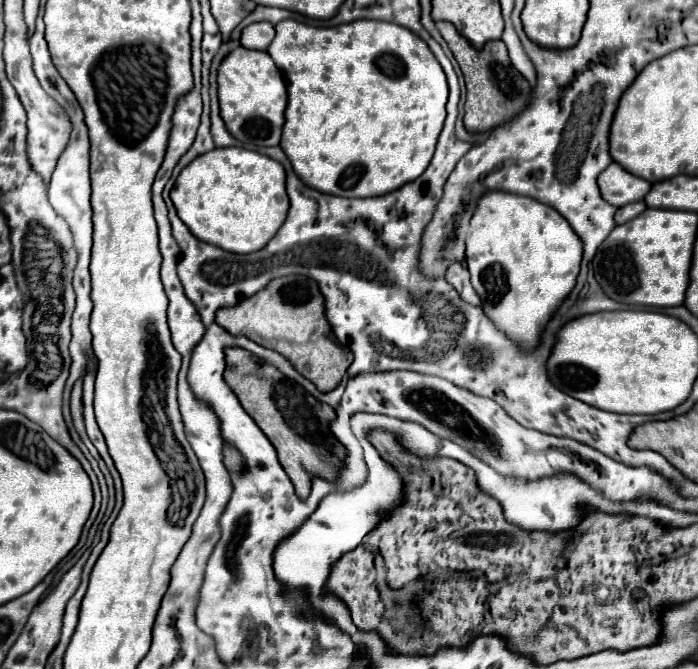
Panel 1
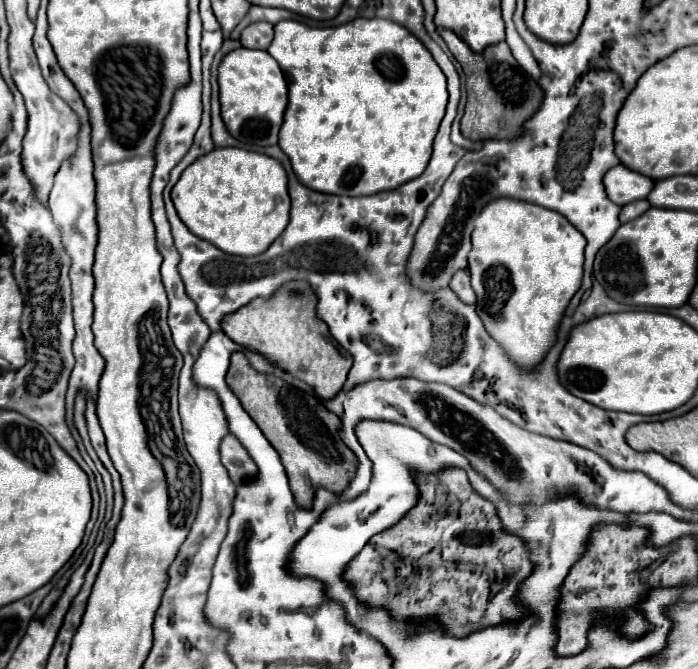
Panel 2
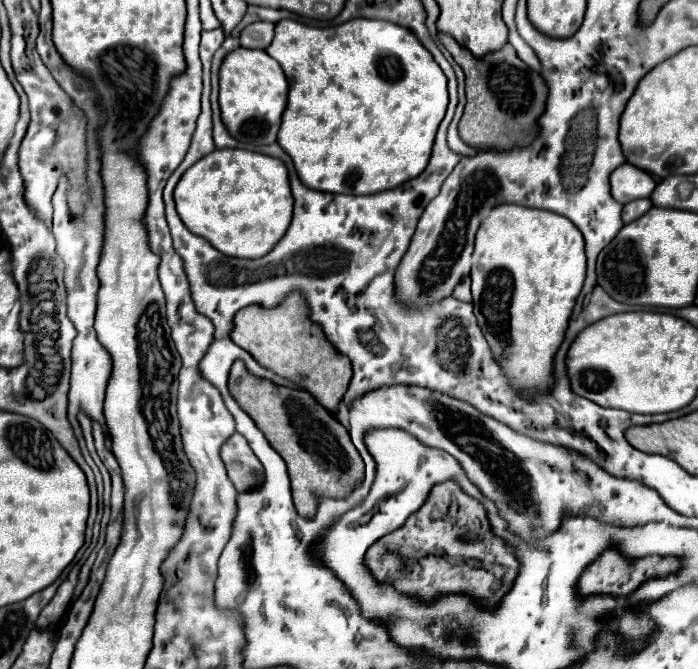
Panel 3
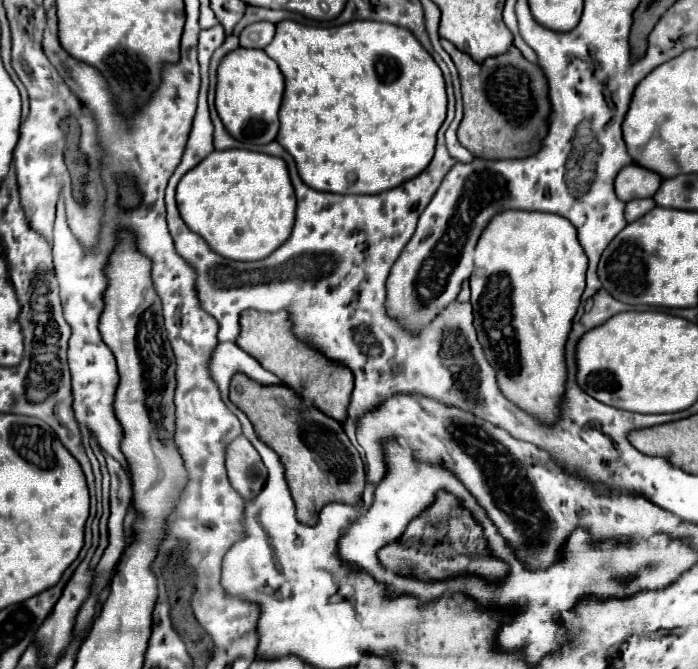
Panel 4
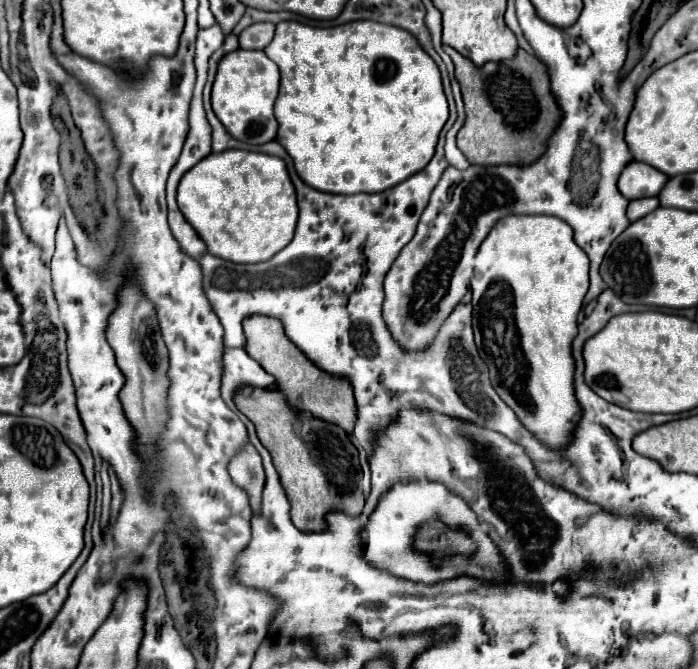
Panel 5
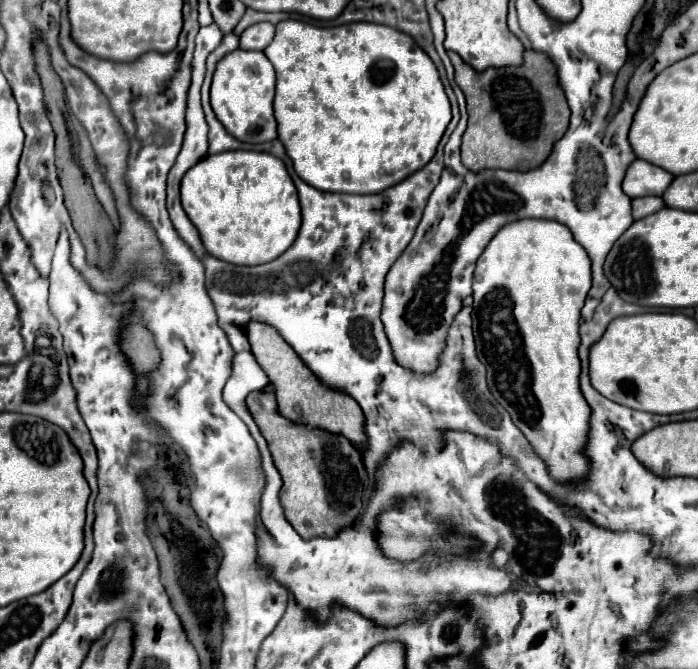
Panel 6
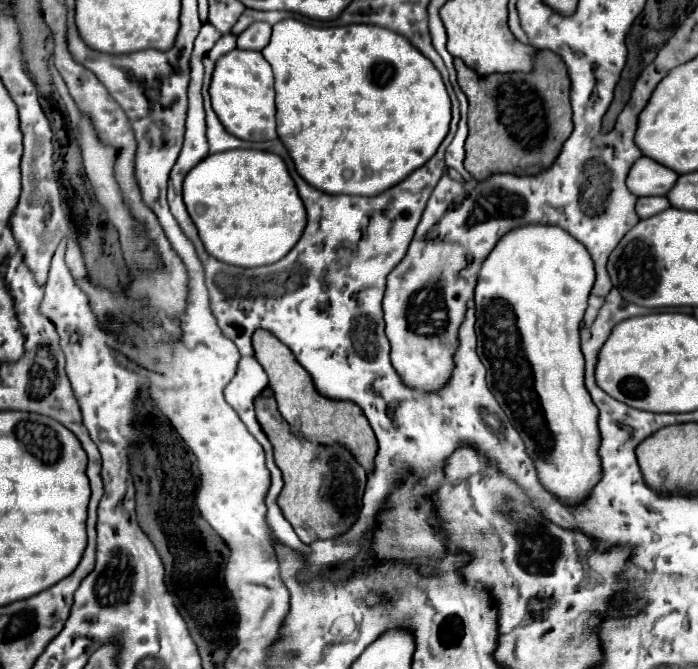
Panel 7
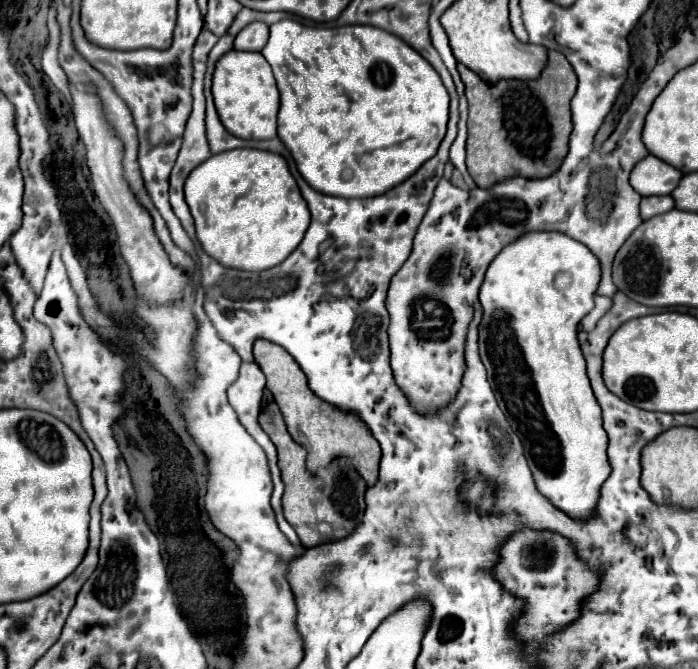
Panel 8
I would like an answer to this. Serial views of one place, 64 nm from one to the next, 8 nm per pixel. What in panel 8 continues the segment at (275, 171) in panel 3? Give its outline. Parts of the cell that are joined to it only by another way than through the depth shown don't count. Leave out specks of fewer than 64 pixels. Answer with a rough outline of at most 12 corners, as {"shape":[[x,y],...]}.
{"shape":[[210,156],[184,194],[204,252],[274,268],[310,210],[286,160]]}

